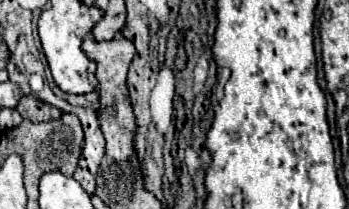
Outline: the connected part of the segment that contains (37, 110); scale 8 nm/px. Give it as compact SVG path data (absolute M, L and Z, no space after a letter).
M22 96L16 110L20 112L22 118L26 118L30 122L50 122L50 120L58 120L62 116L62 112L58 108L44 104L34 96Z

